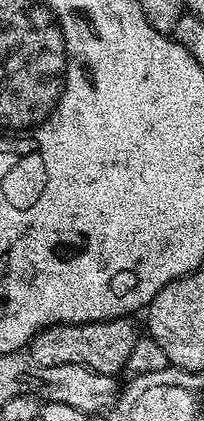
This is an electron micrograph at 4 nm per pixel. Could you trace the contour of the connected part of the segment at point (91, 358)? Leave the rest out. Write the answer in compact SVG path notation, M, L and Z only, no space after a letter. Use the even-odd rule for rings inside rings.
M129 317L104 319L98 323L56 323L37 332L27 344L28 356L39 366L81 365L99 374L116 376L127 368L127 357L135 349L139 330Z

